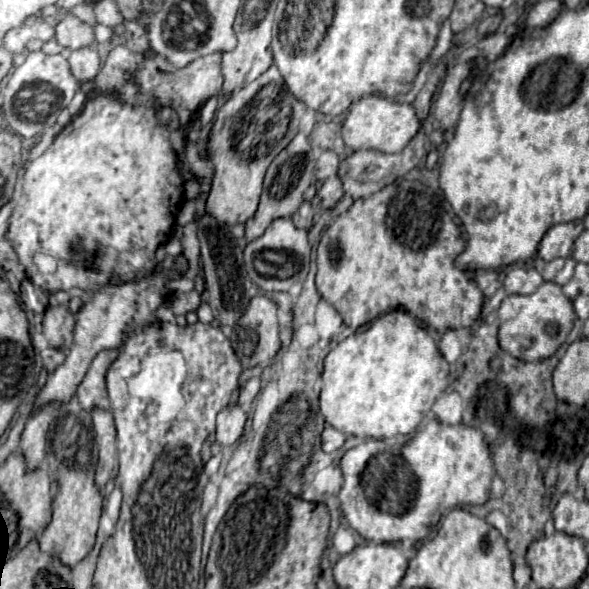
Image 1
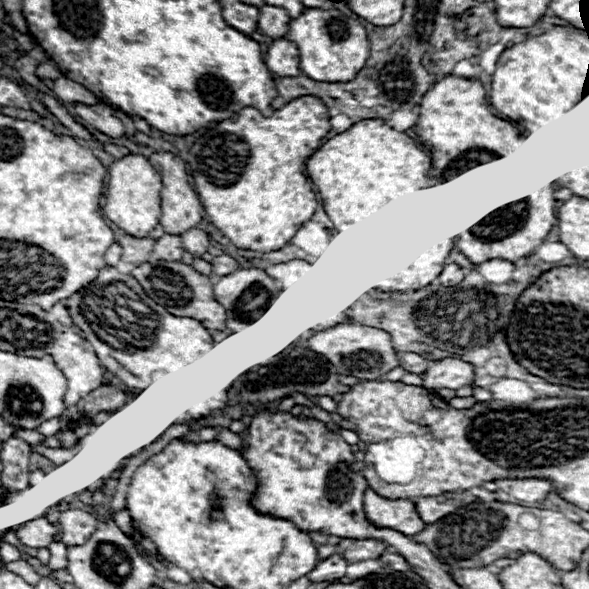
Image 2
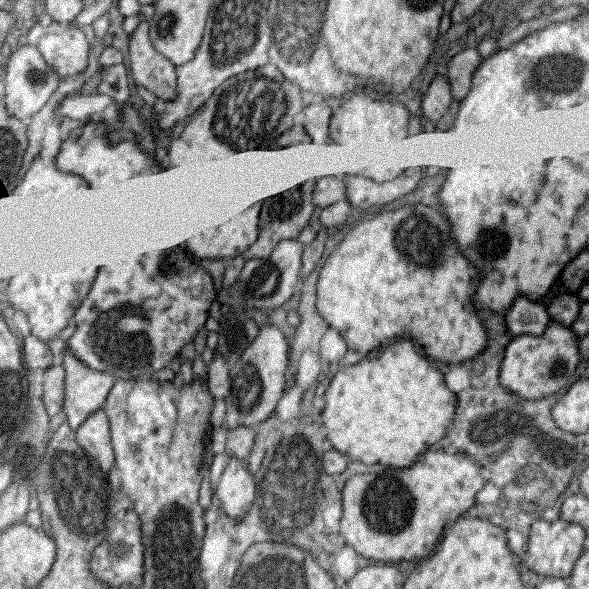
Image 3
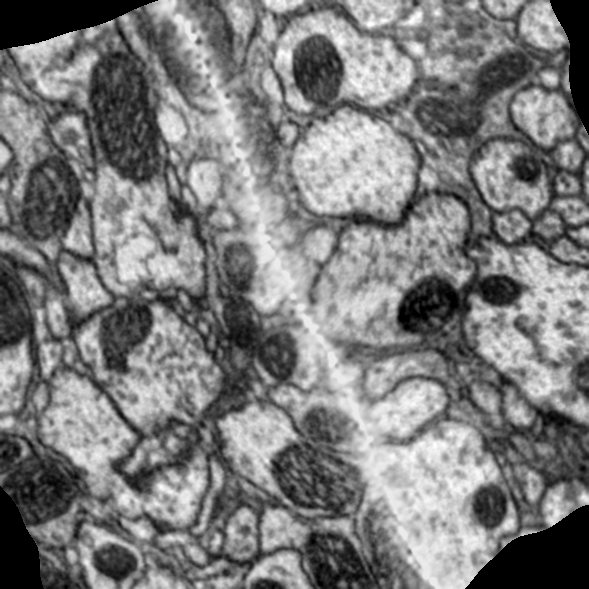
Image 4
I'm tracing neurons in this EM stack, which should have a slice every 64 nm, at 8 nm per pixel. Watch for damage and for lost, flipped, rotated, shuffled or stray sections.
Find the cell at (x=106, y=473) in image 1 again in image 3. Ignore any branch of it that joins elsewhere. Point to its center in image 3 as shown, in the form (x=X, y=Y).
(x=93, y=434)

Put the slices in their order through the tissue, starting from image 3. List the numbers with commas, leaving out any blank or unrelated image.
3, 4, 2, 1

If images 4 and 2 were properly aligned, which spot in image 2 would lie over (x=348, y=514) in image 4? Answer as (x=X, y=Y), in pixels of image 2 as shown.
(x=72, y=303)

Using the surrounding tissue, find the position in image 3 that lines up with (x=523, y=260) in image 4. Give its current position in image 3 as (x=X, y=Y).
(x=528, y=275)

